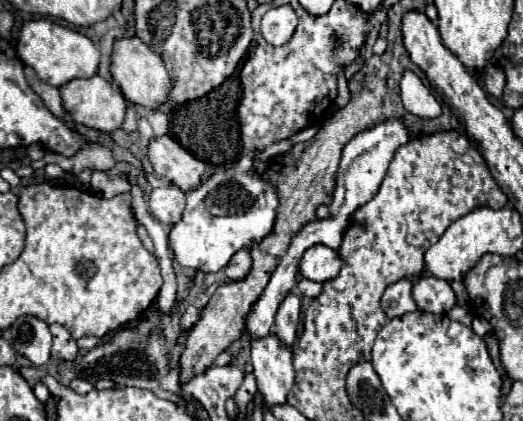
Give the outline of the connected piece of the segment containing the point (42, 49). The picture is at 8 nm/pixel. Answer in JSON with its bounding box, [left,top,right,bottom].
[17,19,99,87]

